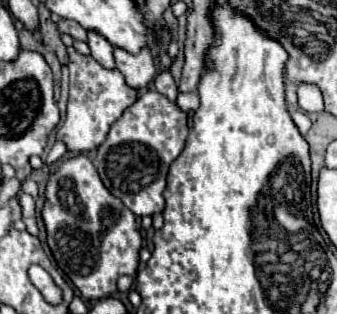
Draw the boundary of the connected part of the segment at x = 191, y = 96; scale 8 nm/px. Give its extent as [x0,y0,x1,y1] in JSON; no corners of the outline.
[176,92,198,112]

